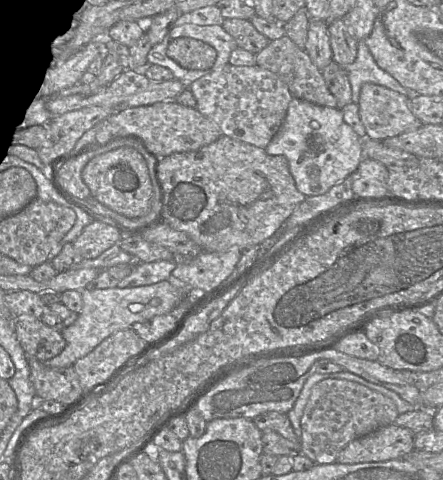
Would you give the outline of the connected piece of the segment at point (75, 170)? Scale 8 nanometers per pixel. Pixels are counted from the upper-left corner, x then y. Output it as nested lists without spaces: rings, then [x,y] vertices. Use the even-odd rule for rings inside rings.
[[[132,140],[117,141],[113,144],[101,147],[90,147],[78,153],[76,157],[63,165],[56,171],[54,179],[57,187],[74,199],[88,199],[92,197],[89,188],[82,180],[82,170],[85,165],[95,156],[115,149],[115,146],[123,145],[136,148]]]

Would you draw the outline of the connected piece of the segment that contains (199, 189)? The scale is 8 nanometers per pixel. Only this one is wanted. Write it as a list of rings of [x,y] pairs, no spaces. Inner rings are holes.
[[[222,135],[196,151],[160,157],[156,175],[162,190],[159,221],[186,233],[202,251],[247,249],[273,236],[306,196],[295,184],[284,156],[269,155],[263,148]]]

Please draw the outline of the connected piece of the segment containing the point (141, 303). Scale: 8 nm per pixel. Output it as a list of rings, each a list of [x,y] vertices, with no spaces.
[[[173,278],[151,285],[129,288],[83,289],[82,311],[74,323],[61,328],[66,345],[60,354],[47,361],[41,361],[50,368],[71,367],[98,346],[104,339],[117,331],[131,328],[134,323],[147,322],[157,315],[175,313],[179,301],[191,290],[183,282]]]

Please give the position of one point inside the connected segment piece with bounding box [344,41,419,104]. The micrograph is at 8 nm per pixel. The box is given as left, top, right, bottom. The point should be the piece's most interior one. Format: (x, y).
(364, 69)

